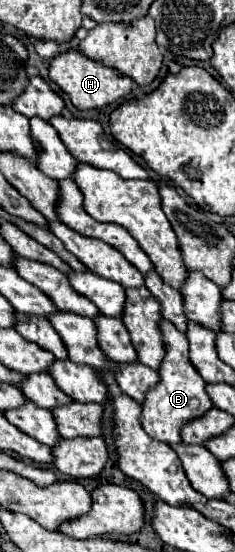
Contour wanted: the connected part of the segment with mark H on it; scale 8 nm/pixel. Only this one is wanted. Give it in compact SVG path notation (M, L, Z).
M68 50L68 52L62 52L56 58L52 58L48 76L52 82L56 82L62 88L62 92L66 92L70 96L72 104L78 110L102 108L102 106L108 106L108 104L116 102L118 98L124 98L132 92L132 80L128 76L122 76L118 70L98 64L76 50Z

